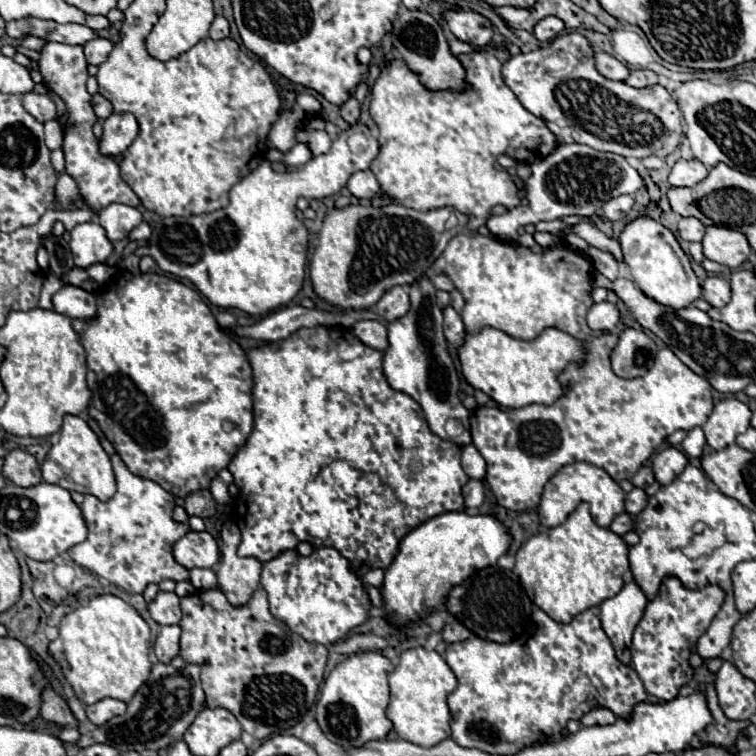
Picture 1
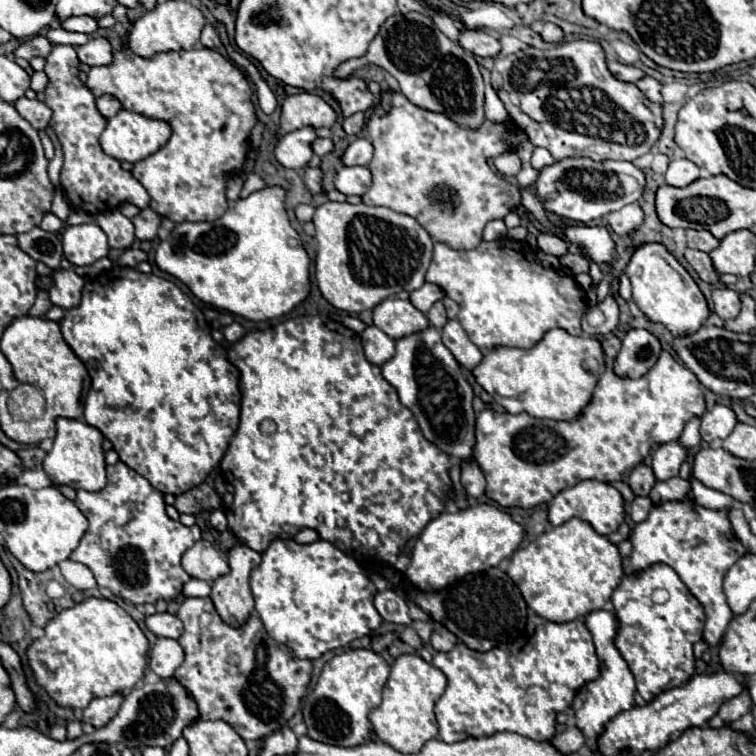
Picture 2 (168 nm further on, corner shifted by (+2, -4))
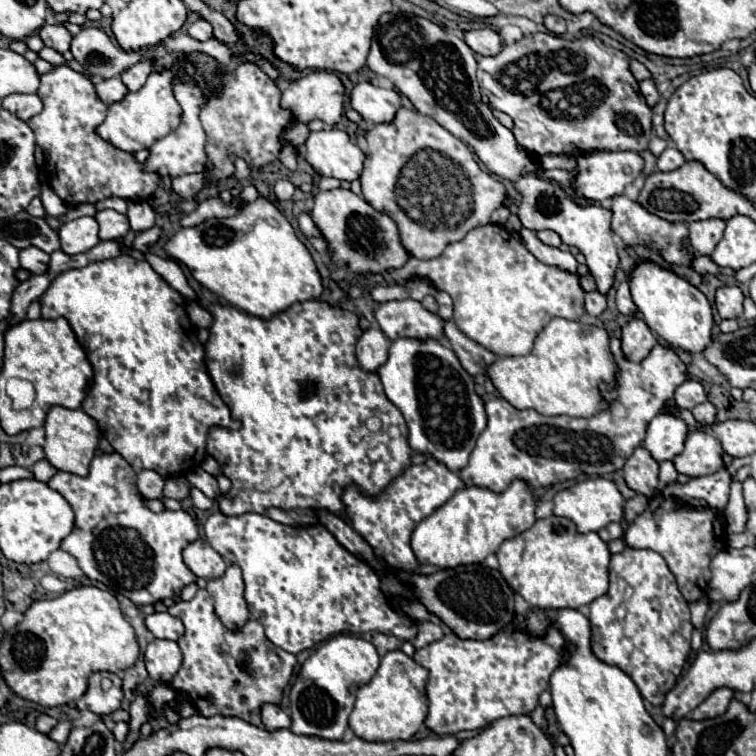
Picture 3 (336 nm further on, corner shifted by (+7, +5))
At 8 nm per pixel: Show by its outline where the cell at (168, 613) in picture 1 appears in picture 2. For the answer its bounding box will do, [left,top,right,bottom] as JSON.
[145,613,183,639]

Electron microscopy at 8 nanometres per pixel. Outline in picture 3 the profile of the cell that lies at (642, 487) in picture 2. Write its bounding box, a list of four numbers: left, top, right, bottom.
[622,446,658,498]

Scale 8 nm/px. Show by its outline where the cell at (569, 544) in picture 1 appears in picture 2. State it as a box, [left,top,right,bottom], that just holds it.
[507,519,623,623]

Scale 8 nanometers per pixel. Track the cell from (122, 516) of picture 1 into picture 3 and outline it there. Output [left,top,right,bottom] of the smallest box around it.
[48,452,200,606]

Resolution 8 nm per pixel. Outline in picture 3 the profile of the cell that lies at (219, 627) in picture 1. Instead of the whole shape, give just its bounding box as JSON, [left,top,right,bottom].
[168,590,298,726]

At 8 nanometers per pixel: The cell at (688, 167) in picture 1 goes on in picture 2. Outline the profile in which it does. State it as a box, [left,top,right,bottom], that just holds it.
[665,159,701,187]

